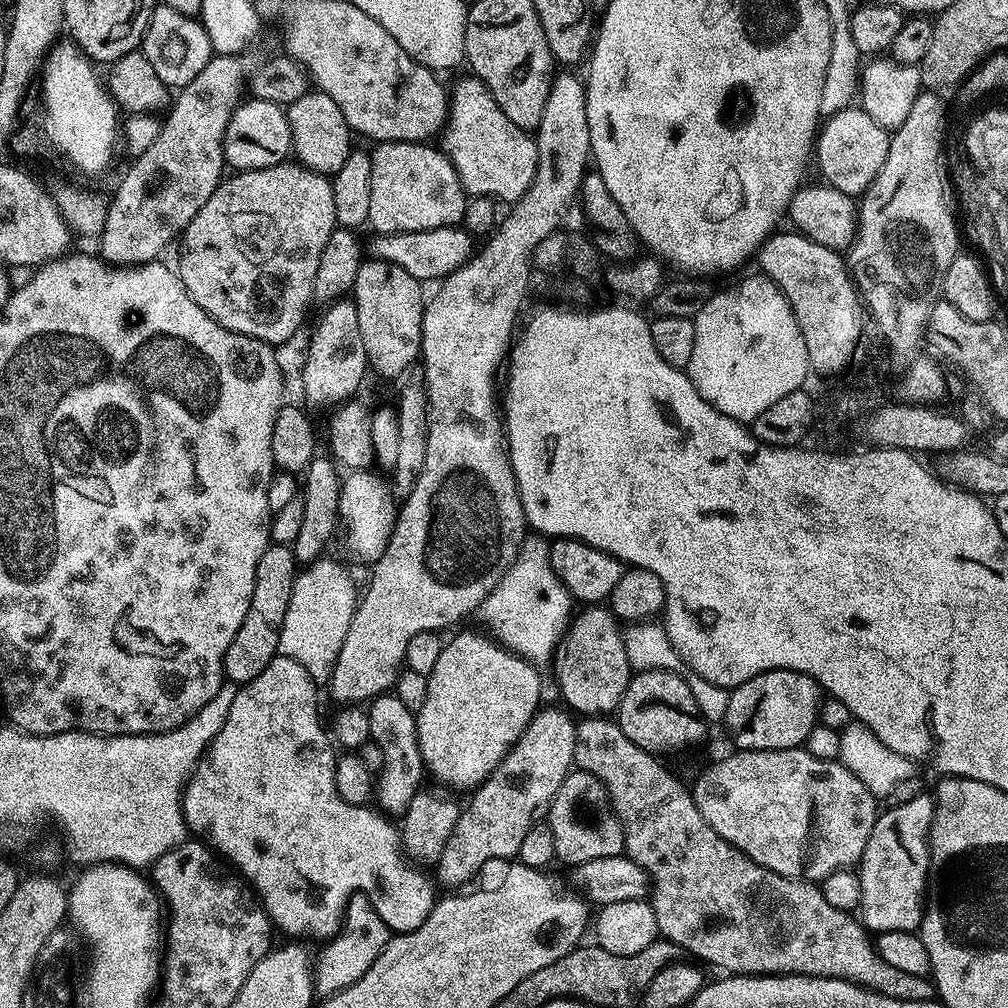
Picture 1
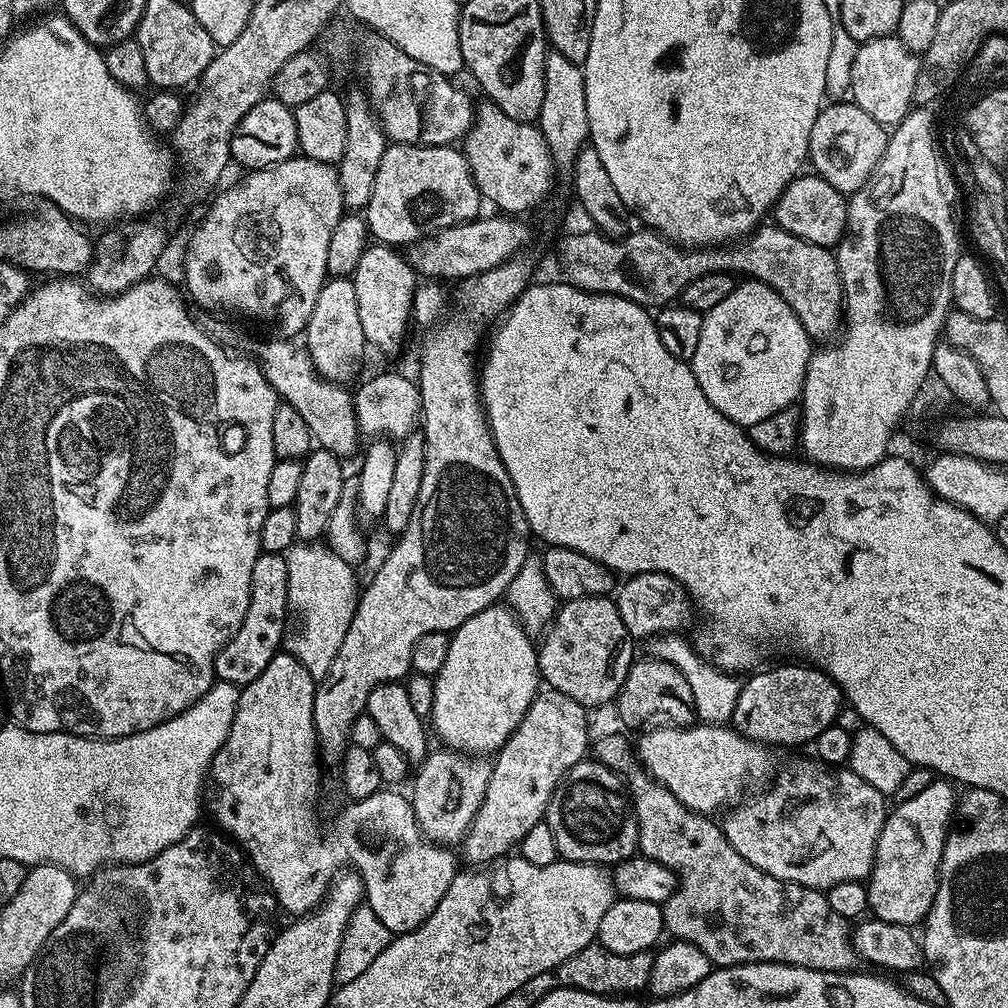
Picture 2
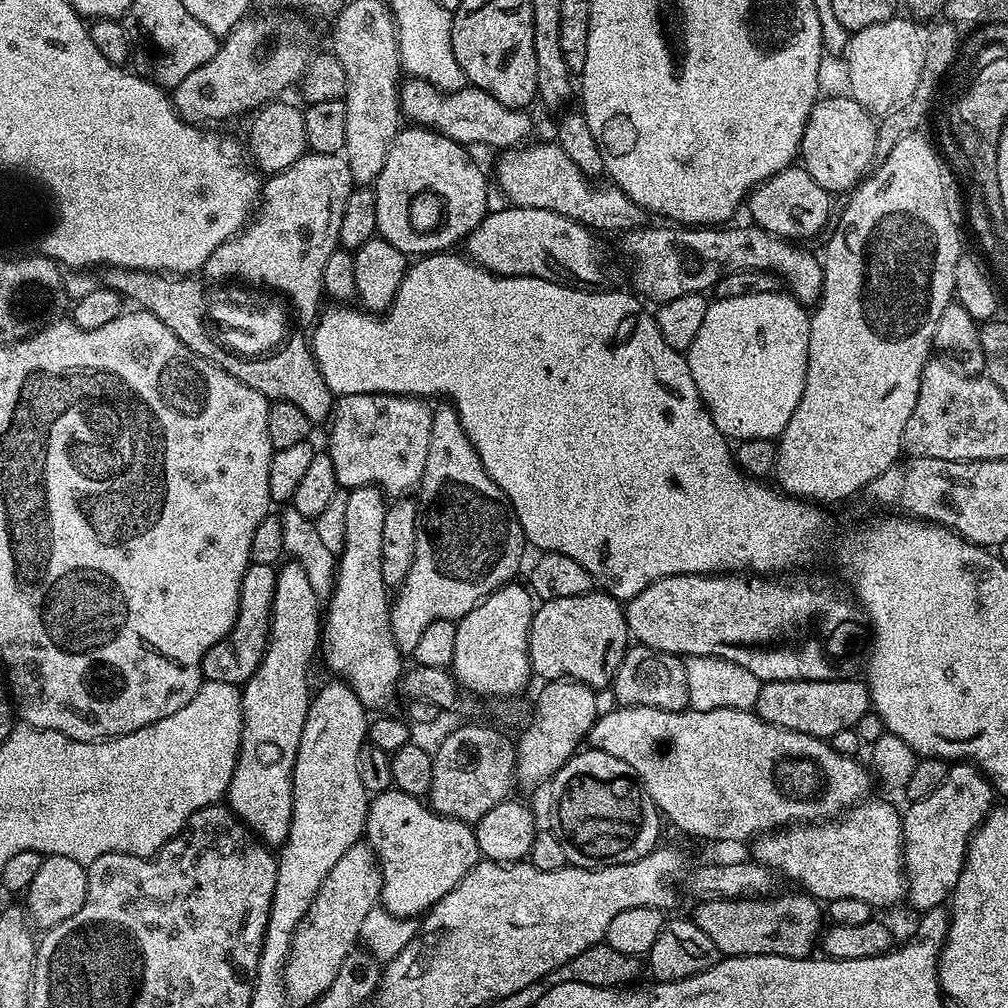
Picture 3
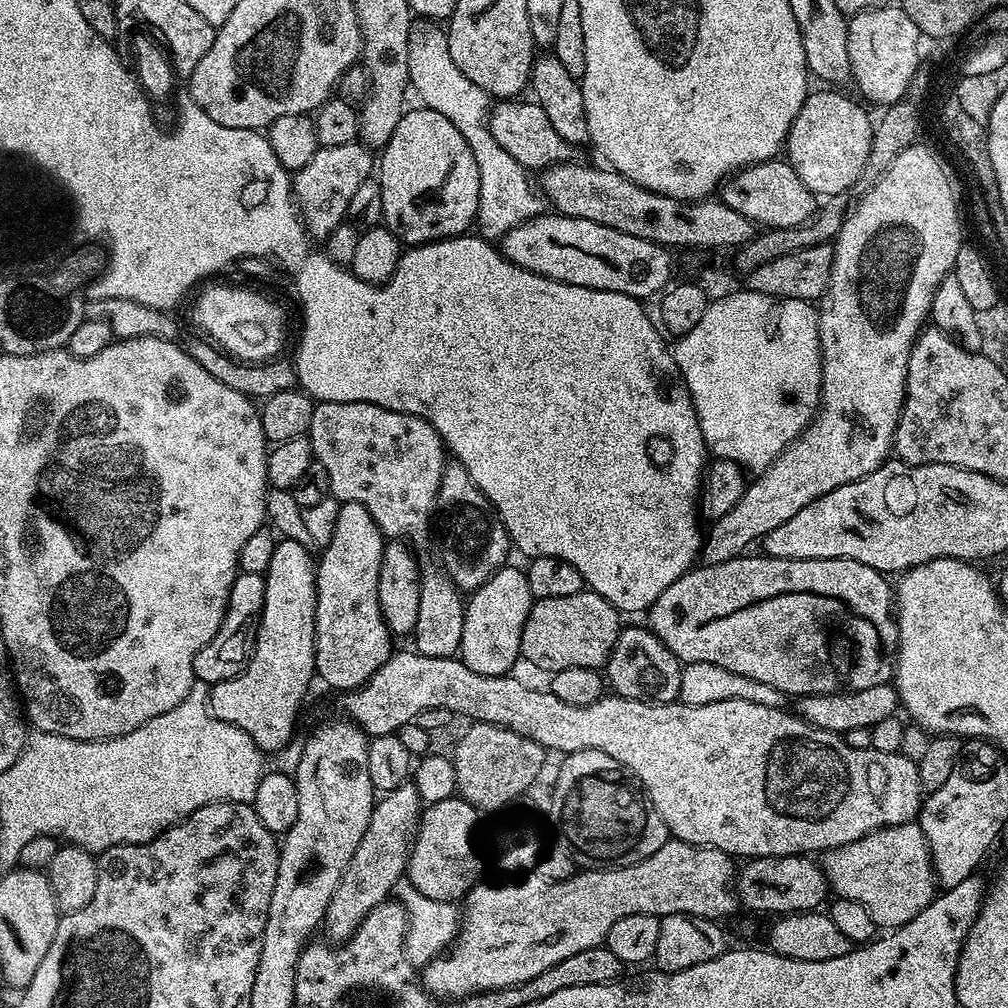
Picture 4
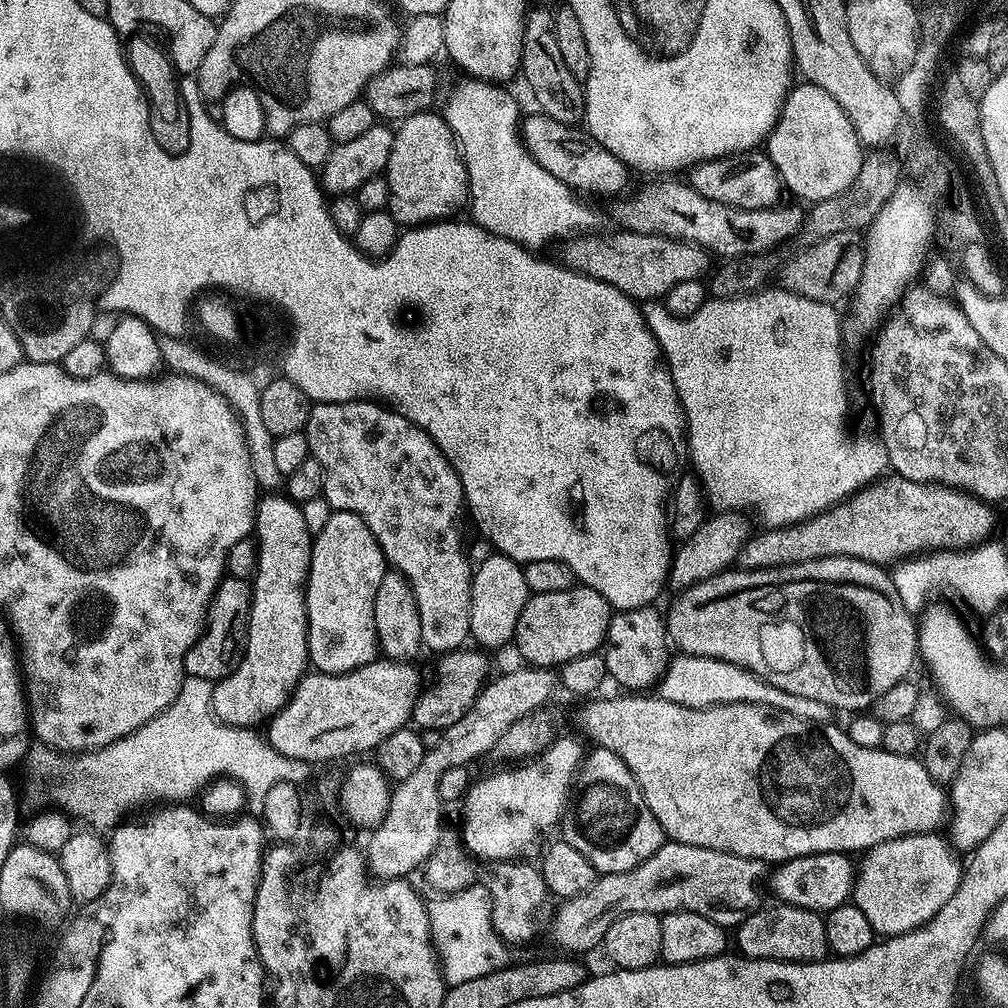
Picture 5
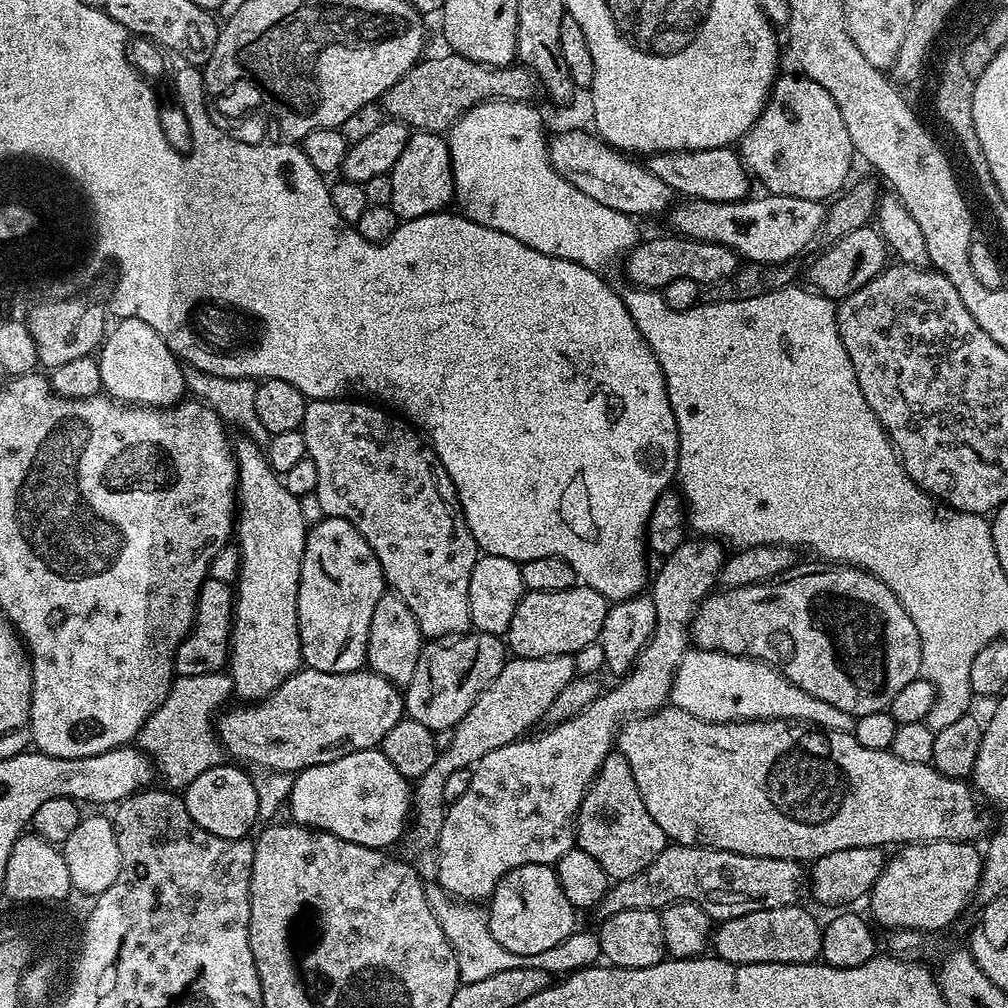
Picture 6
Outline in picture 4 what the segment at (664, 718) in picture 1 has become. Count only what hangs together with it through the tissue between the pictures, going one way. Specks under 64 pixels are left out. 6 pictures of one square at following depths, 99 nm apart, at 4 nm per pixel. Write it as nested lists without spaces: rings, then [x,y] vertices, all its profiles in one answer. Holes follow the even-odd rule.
[[[621,627],[614,650],[606,665],[606,680],[617,696],[642,700],[649,704],[671,704],[680,694],[681,660],[663,644],[652,629]]]

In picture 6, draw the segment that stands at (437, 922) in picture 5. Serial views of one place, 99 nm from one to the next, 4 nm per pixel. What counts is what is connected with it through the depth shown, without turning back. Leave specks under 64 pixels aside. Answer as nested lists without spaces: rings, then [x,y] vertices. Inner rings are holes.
[[[435,882],[425,883],[424,893],[430,902],[430,910],[434,910],[442,926],[442,934],[446,934],[458,958],[461,984],[482,982],[482,978],[490,978],[490,974],[499,974],[502,970],[514,970],[522,966],[534,966],[538,970],[546,970],[553,974],[559,972],[567,974],[576,972],[579,968],[591,968],[601,959],[599,935],[595,931],[581,932],[581,930],[575,930],[564,941],[540,954],[533,954],[530,957],[515,956],[491,934],[488,913],[483,907],[449,896],[446,889]]]

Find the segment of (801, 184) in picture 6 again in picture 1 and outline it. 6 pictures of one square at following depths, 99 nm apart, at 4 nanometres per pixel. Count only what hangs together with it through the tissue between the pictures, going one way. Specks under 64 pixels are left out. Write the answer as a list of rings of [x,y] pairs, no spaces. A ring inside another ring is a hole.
[[[853,106],[823,121],[814,145],[814,164],[820,167],[829,185],[856,198],[874,182],[878,170],[882,170],[888,157],[889,139],[889,129],[878,126],[863,108]]]

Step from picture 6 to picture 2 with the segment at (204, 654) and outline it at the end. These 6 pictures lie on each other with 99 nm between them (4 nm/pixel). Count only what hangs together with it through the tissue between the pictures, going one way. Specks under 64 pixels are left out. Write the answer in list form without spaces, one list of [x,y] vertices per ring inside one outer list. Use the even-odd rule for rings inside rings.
[[[261,552],[254,562],[254,570],[250,574],[250,606],[246,606],[246,618],[242,618],[242,626],[224,649],[216,656],[216,680],[224,684],[236,684],[237,689],[246,687],[270,662],[277,652],[281,651],[286,640],[284,619],[289,619],[288,579],[286,578],[286,562],[279,552]]]

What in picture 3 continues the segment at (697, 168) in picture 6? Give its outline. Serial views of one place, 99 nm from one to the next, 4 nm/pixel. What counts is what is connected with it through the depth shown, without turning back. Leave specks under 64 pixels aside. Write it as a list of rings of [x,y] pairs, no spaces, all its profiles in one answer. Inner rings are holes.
[[[791,164],[753,188],[746,201],[757,227],[780,239],[803,240],[816,235],[828,222],[831,195],[810,178],[802,166]]]

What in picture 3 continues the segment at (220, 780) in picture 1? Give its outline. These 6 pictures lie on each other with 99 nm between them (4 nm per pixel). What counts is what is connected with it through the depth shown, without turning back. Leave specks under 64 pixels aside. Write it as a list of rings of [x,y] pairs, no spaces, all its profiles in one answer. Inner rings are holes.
[[[281,563],[276,573],[276,593],[274,594],[274,606],[272,607],[272,629],[268,635],[268,649],[258,666],[258,670],[254,670],[254,674],[248,679],[248,683],[243,685],[242,692],[244,692],[244,697],[238,701],[239,707],[244,713],[244,729],[240,735],[240,757],[236,759],[234,774],[230,778],[230,786],[226,793],[226,803],[235,816],[244,821],[269,846],[283,845],[290,830],[290,818],[292,817],[292,771],[294,770],[294,762],[298,754],[298,742],[302,738],[302,726],[306,726],[306,714],[308,713],[308,702],[310,699],[310,688],[308,692],[308,663],[311,662],[312,655],[315,652],[317,655],[318,649],[322,644],[322,606],[321,603],[320,606],[318,603],[320,603],[319,597],[310,586],[310,578],[306,578],[306,570],[302,570],[300,563]],[[389,790],[373,795],[364,830],[380,863],[380,904],[395,916],[423,917],[482,859],[473,825],[440,816],[421,797],[405,792]]]

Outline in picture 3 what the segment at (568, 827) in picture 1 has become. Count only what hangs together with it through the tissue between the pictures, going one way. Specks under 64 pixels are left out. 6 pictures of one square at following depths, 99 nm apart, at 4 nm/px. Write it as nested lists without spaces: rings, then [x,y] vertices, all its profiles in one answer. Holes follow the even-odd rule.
[[[585,747],[558,769],[550,785],[550,831],[562,842],[569,865],[577,868],[618,866],[650,854],[661,843],[662,813],[622,758],[614,758],[614,754],[606,754],[600,748]]]

